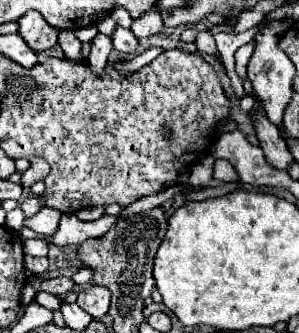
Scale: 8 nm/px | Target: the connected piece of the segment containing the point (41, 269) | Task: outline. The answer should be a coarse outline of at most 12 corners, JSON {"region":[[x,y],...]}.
{"region":[[25,255],[25,269],[43,275],[47,257]]}

